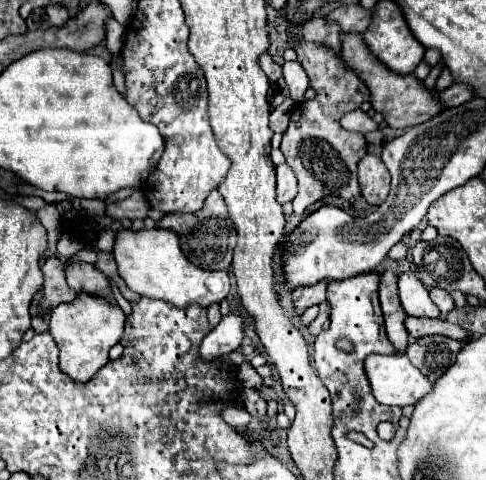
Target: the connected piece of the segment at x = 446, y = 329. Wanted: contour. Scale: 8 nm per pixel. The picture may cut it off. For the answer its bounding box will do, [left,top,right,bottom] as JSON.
[404,316,468,340]

